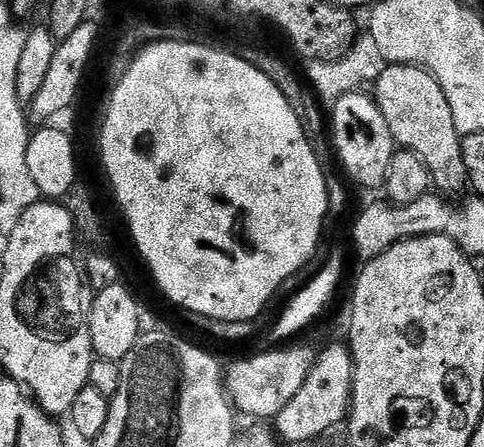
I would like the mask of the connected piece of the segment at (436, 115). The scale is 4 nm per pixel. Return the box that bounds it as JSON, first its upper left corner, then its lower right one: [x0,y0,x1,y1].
[372,64,467,198]

